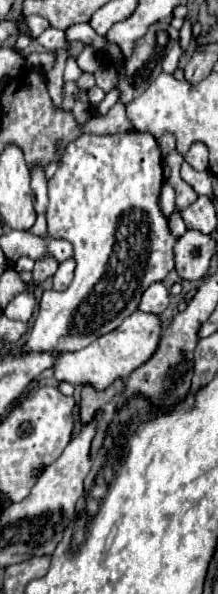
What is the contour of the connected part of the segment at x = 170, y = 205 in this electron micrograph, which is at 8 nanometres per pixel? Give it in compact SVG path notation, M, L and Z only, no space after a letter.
M166 180L164 186L162 186L162 194L160 194L160 208L162 208L162 212L164 212L166 218L168 218L168 216L172 214L172 210L174 210L174 198L176 198L174 188L172 188L172 184Z

